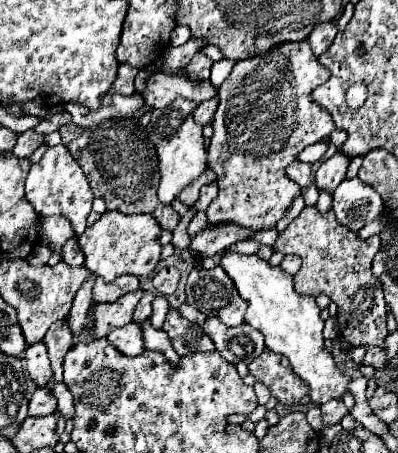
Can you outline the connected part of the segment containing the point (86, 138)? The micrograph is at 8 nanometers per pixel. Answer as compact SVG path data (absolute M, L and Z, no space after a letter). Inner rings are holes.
M111 119L91 129L83 129L69 123L63 125L59 133L63 145L69 149L73 159L83 169L95 197L105 199L107 209L115 209L127 215L151 213L163 229L173 231L173 227L177 227L179 215L173 211L173 207L163 205L157 197L157 185L161 175L155 145L149 141L145 127L139 127L135 119Z

